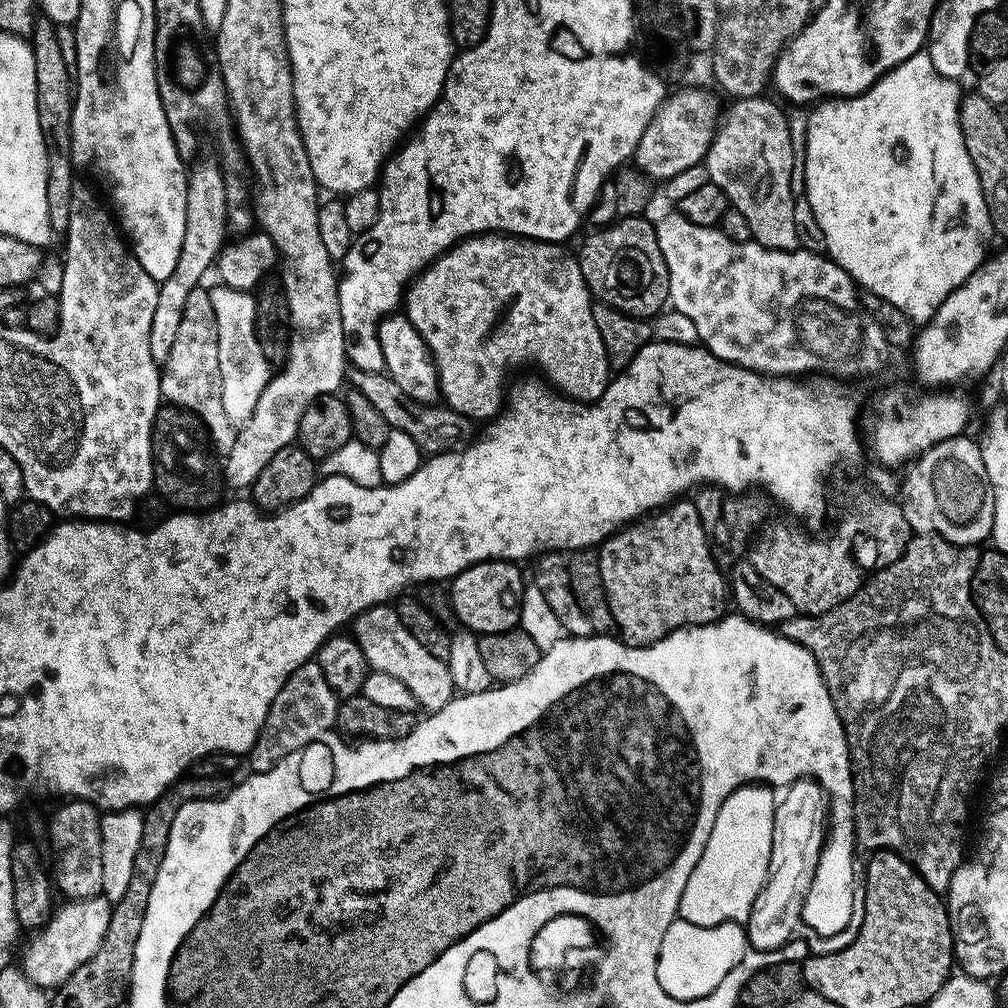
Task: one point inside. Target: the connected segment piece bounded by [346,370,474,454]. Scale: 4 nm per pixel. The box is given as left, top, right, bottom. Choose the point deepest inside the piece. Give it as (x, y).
(435, 428)

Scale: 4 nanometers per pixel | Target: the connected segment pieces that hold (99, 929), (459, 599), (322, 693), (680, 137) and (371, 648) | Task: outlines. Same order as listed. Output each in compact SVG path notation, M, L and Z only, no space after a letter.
M103 894L91 896L89 900L74 900L65 903L65 908L57 907L48 918L48 923L43 928L33 931L28 940L28 945L24 948L24 961L22 967L27 976L37 984L39 988L45 990L55 990L70 978L102 946L102 938L106 934L106 926L110 926L110 914L112 913L113 901L106 899Z
M484 560L453 576L450 581L453 617L461 620L467 631L486 636L517 627L526 581L516 568L519 567L507 560Z
M315 662L298 666L294 674L286 678L282 690L270 702L270 710L266 714L266 722L262 722L262 730L254 742L254 746L246 754L246 760L253 773L269 772L295 752L301 752L310 742L314 742L325 732L333 731L336 723L336 707L338 697L330 690L322 670Z
M685 86L677 88L673 96L672 93L665 95L654 118L650 118L634 153L635 167L653 182L669 180L681 170L690 170L690 166L703 164L722 115L722 104L716 101L715 91Z
M375 604L373 608L367 608L361 616L351 621L350 632L356 637L358 646L362 646L362 654L366 654L369 669L398 678L398 682L402 682L410 690L410 694L414 694L417 705L421 709L425 708L425 713L442 710L442 706L451 702L454 689L447 663L434 658L434 655L406 630L395 607Z

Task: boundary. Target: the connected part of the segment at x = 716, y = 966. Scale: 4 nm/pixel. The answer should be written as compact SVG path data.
M682 919L672 920L660 940L656 977L664 993L681 1002L707 999L726 974L749 953L747 931L737 922L713 927L696 926Z

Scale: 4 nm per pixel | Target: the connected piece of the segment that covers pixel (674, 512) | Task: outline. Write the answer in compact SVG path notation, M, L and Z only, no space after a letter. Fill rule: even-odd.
M677 498L632 521L599 545L602 586L610 614L614 614L619 639L631 648L645 648L647 644L666 638L679 628L693 628L699 624L712 624L725 615L724 603L730 600L726 591L726 576L714 562L698 518L695 503L688 498Z

